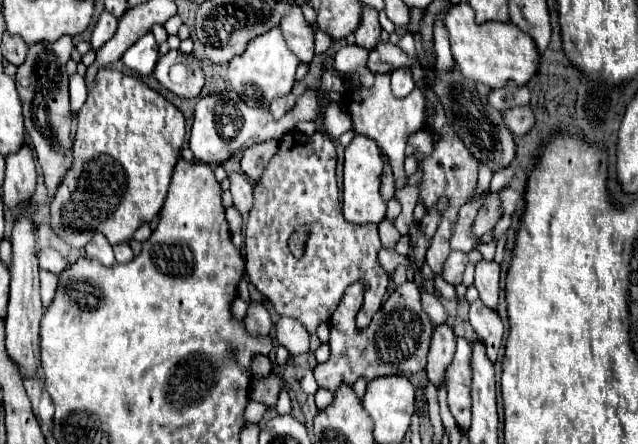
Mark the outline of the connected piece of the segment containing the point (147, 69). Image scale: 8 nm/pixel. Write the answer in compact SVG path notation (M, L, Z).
M152 32L144 34L142 38L138 38L122 56L122 64L140 74L140 76L148 76L154 70L154 64L158 60L158 44L154 48L154 36Z

